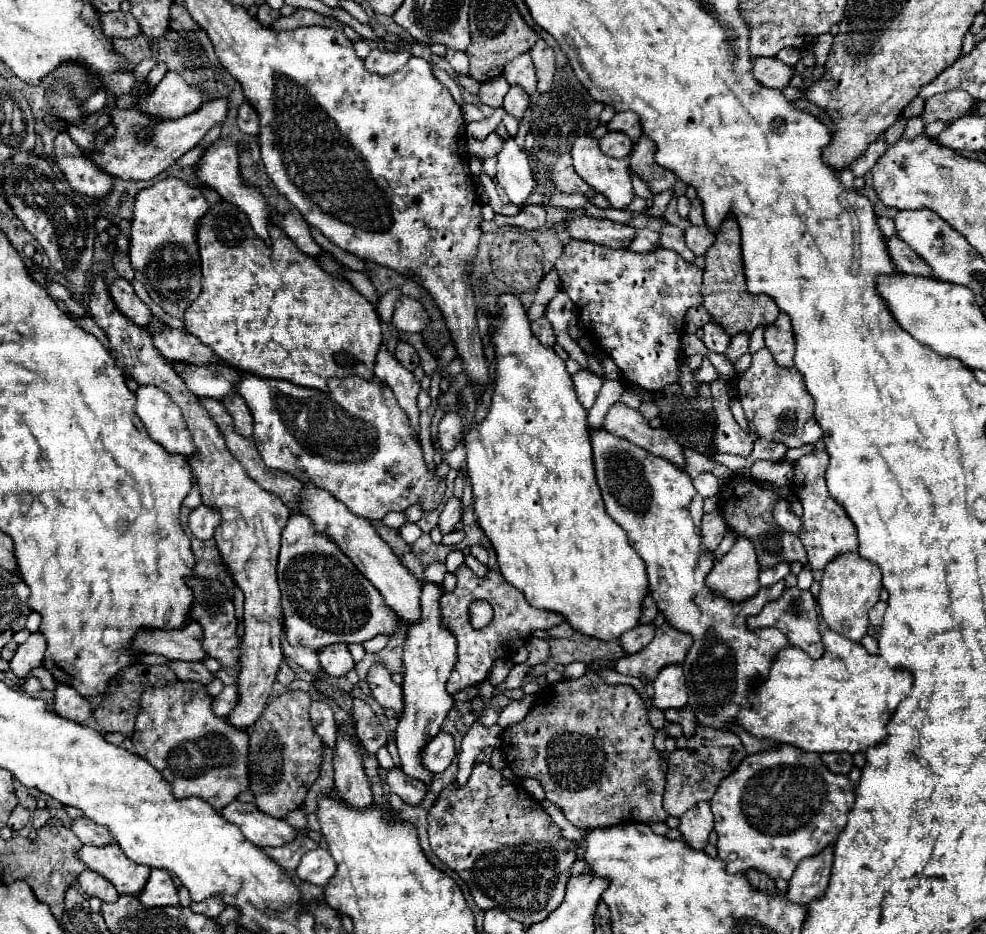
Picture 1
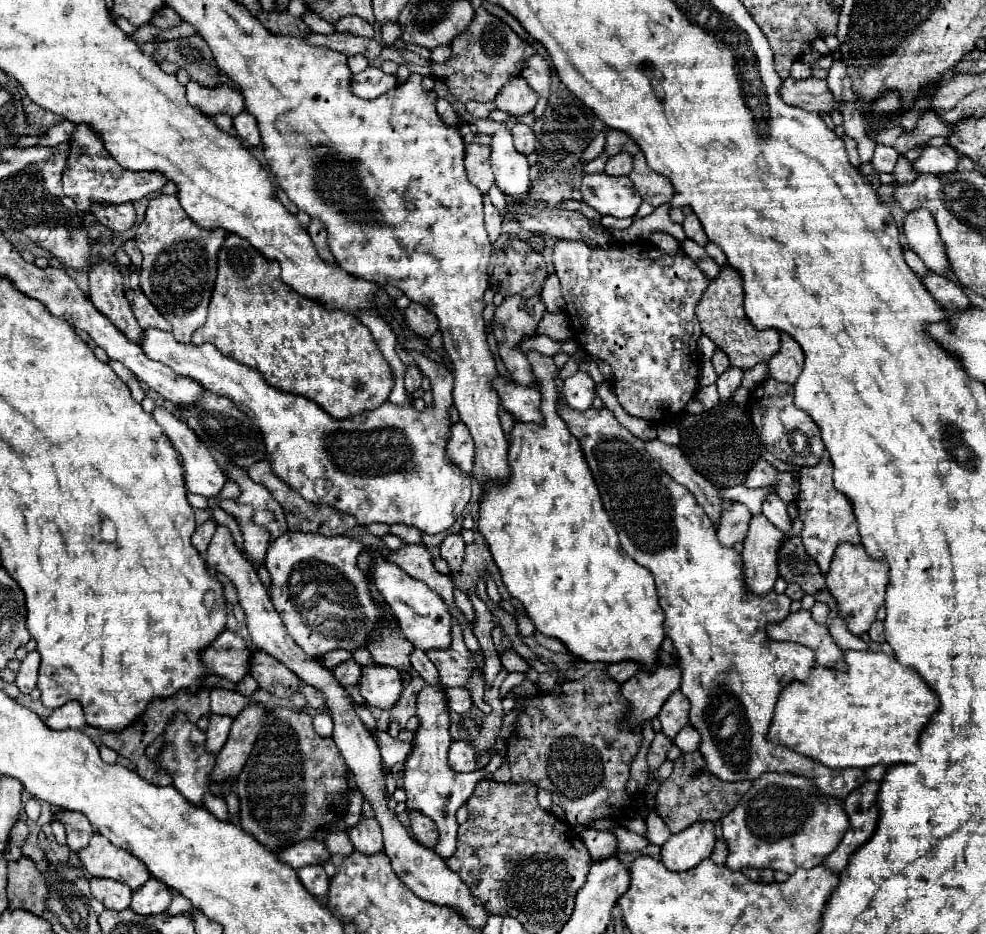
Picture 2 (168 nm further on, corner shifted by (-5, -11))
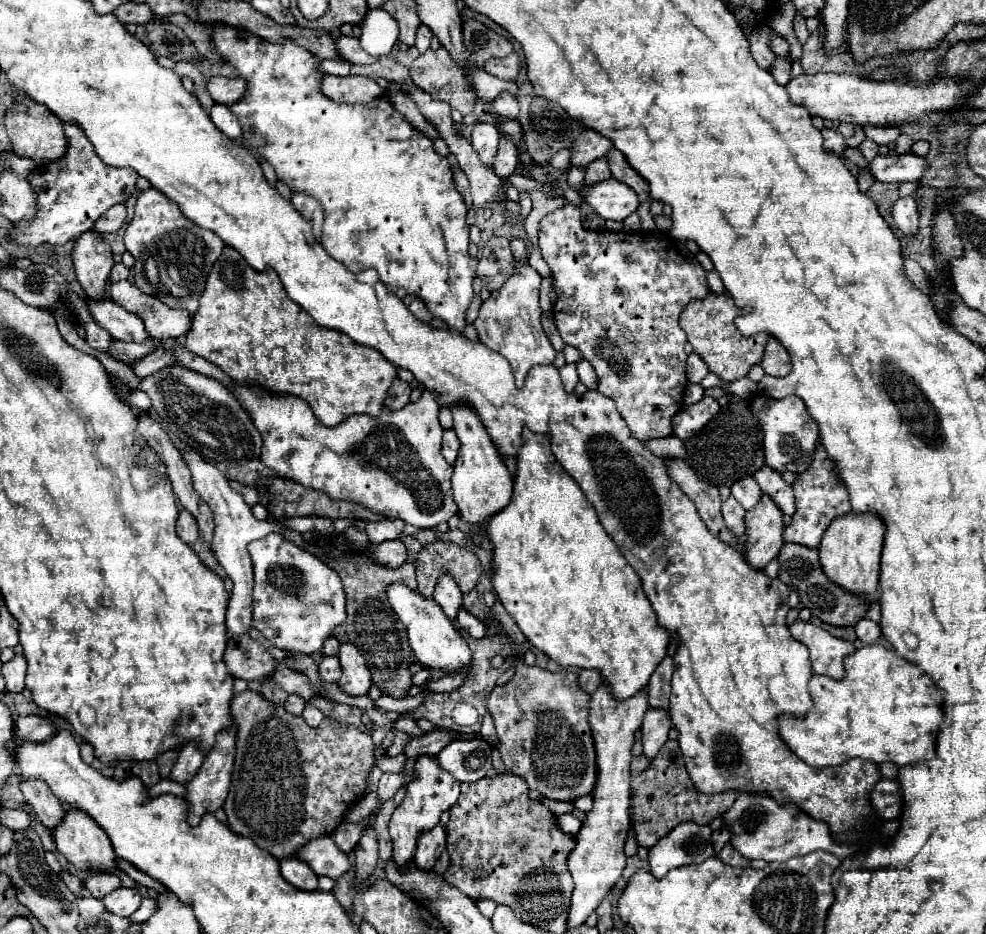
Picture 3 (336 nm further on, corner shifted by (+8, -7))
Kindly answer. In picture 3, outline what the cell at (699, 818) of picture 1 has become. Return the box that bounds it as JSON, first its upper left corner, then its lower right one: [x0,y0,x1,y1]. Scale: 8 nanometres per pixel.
[648,821,714,879]

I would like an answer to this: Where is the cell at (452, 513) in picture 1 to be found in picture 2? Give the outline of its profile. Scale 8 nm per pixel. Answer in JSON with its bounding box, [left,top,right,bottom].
[441,535,465,575]

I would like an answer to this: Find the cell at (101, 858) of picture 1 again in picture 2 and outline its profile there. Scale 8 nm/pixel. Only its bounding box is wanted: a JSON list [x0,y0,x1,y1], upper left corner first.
[77,833,151,891]

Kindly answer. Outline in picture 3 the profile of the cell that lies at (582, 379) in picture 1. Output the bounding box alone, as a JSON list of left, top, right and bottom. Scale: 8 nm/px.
[560,363,578,393]

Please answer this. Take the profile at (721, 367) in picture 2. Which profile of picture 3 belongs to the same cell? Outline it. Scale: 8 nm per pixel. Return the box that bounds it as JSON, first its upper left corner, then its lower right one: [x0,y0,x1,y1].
[686,353,708,383]

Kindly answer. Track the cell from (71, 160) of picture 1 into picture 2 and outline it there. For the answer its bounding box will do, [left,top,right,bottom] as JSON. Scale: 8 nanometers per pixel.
[93,203,135,233]

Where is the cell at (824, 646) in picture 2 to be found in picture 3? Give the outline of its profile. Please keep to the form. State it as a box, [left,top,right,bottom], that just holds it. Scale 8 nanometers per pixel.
[790,621,856,679]

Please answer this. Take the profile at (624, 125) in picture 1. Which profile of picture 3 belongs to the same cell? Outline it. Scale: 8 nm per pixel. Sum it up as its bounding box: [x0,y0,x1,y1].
[572,129,612,167]

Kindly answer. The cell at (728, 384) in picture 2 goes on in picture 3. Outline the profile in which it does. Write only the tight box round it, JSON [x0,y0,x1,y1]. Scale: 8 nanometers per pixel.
[672,397,720,439]

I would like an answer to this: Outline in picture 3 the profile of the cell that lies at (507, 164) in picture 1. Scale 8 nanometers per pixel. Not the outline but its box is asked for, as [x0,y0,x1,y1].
[470,123,500,169]

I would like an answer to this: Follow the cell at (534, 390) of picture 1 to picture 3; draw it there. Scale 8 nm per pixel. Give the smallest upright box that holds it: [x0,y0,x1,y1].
[486,429,670,701]

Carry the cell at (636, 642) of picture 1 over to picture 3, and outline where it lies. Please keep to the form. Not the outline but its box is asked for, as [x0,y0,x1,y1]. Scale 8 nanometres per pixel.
[578,669,604,693]

